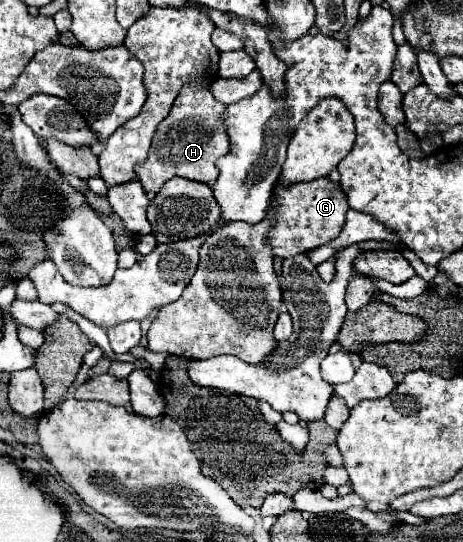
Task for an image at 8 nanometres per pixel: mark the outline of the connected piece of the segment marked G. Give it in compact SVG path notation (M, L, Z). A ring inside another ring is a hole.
M318 177L308 183L294 183L278 189L272 197L276 203L274 225L268 233L268 245L276 257L294 257L298 253L308 253L336 239L346 223L346 211L350 211L348 199L330 177Z

